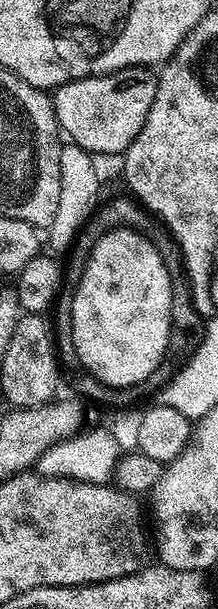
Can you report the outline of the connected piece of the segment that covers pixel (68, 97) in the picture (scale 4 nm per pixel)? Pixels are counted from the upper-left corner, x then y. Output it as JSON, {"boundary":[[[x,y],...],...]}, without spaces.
{"boundary":[[[124,68],[105,76],[87,76],[66,82],[55,89],[52,96],[52,108],[61,133],[71,143],[97,157],[119,157],[127,152],[134,138],[138,138],[146,114],[150,114],[150,106],[154,106],[157,79],[152,68]]]}

